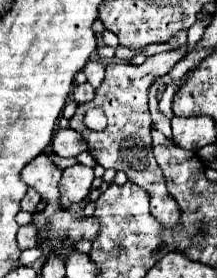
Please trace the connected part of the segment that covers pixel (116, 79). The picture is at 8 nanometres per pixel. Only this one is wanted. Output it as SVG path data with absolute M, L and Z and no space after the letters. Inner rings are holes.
M181 45L177 49L159 53L149 57L143 65L129 65L129 63L113 63L105 67L105 79L101 87L95 93L95 99L89 103L79 103L75 115L71 117L71 127L79 131L87 145L89 153L95 157L95 161L105 167L105 169L115 169L115 171L125 171L129 181L139 183L143 189L149 191L151 195L151 215L163 223L163 227L173 227L179 223L179 205L175 199L171 199L165 183L165 175L159 167L159 163L153 157L153 147L151 147L151 113L149 113L149 103L147 103L147 89L155 77L161 77L171 71L183 57L187 57L191 51L187 45ZM99 107L103 109L107 117L107 127L103 131L91 131L83 125L83 117L89 109Z

